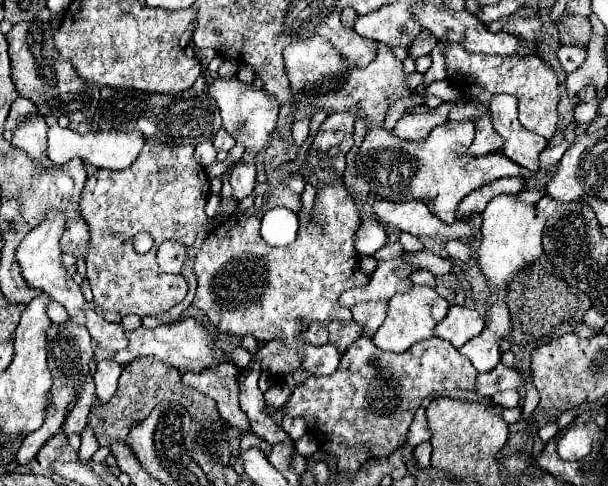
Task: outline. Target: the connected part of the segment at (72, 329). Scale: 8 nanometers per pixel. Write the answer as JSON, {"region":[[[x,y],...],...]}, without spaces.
{"region":[[[66,321],[66,323],[52,323],[50,329],[48,329],[48,367],[52,369],[52,379],[54,379],[54,385],[52,385],[52,391],[50,391],[50,405],[48,405],[48,415],[46,415],[46,421],[44,425],[26,435],[26,439],[22,441],[18,453],[16,453],[16,463],[18,465],[24,465],[28,463],[30,459],[34,459],[34,455],[38,453],[38,449],[64,425],[64,419],[66,419],[66,409],[68,405],[72,403],[72,399],[76,399],[76,393],[80,389],[80,383],[84,381],[86,373],[88,373],[88,361],[92,359],[92,345],[90,345],[90,335],[88,335],[88,329],[86,327],[80,327],[72,321]]]}

